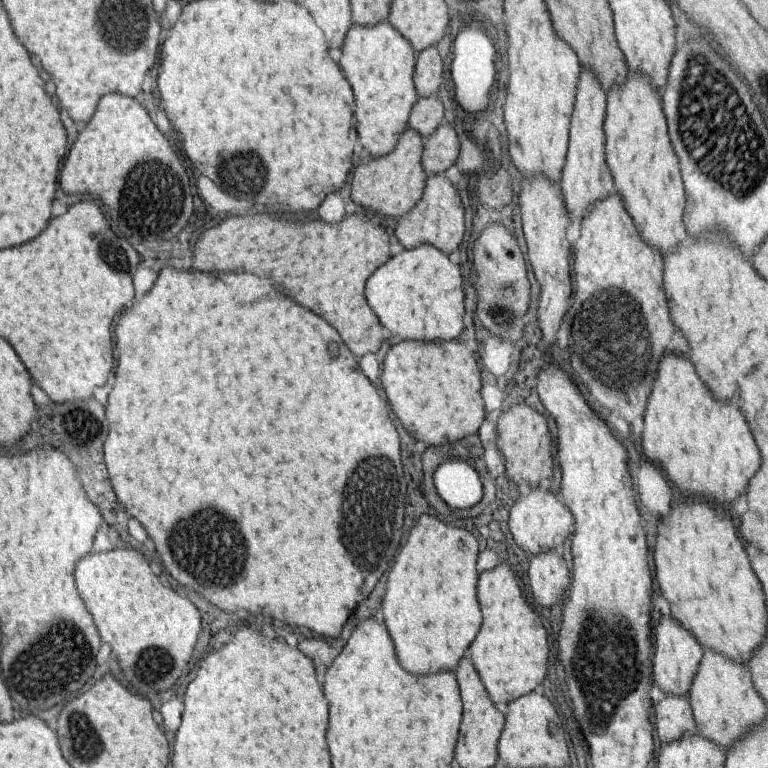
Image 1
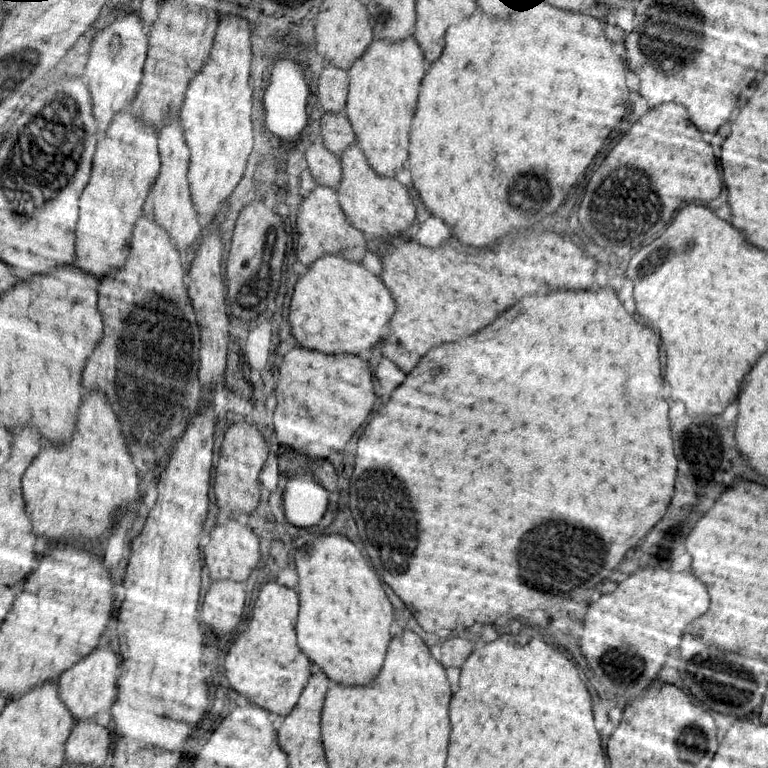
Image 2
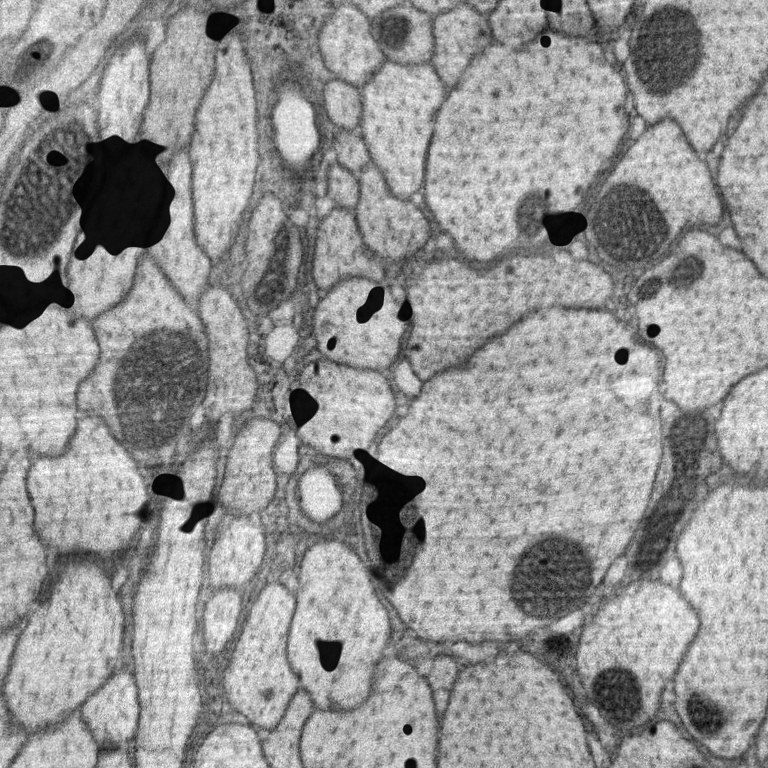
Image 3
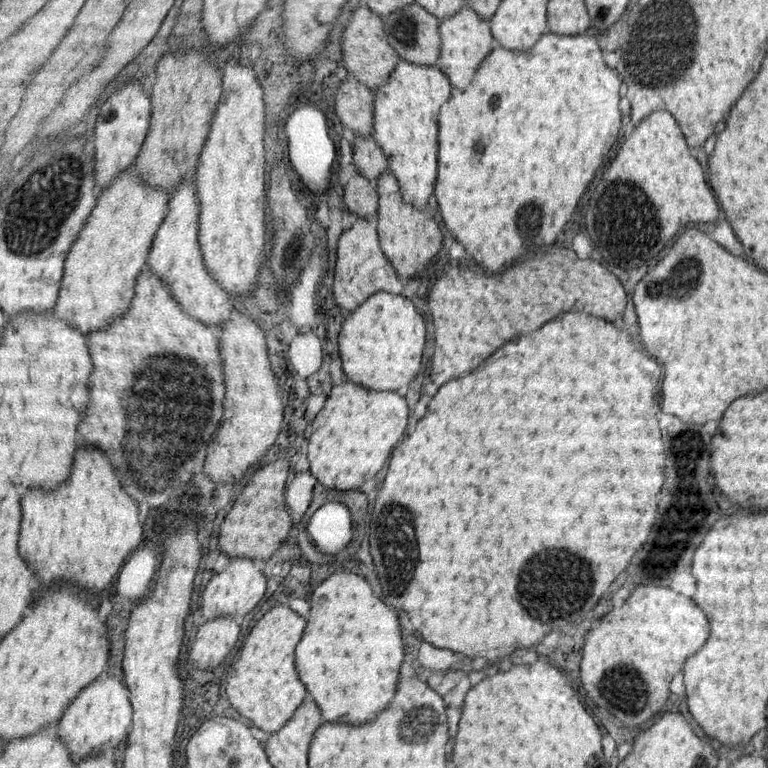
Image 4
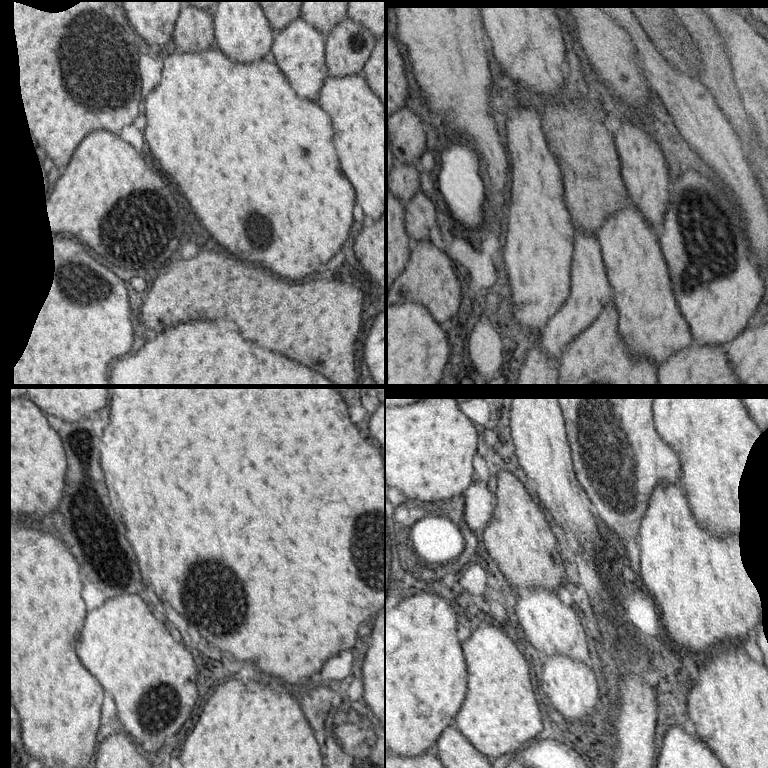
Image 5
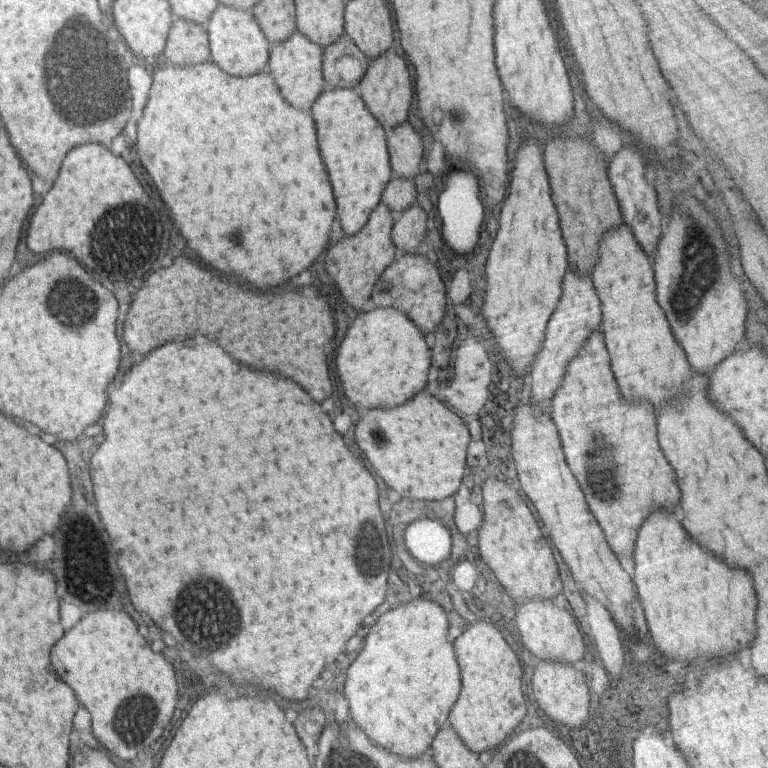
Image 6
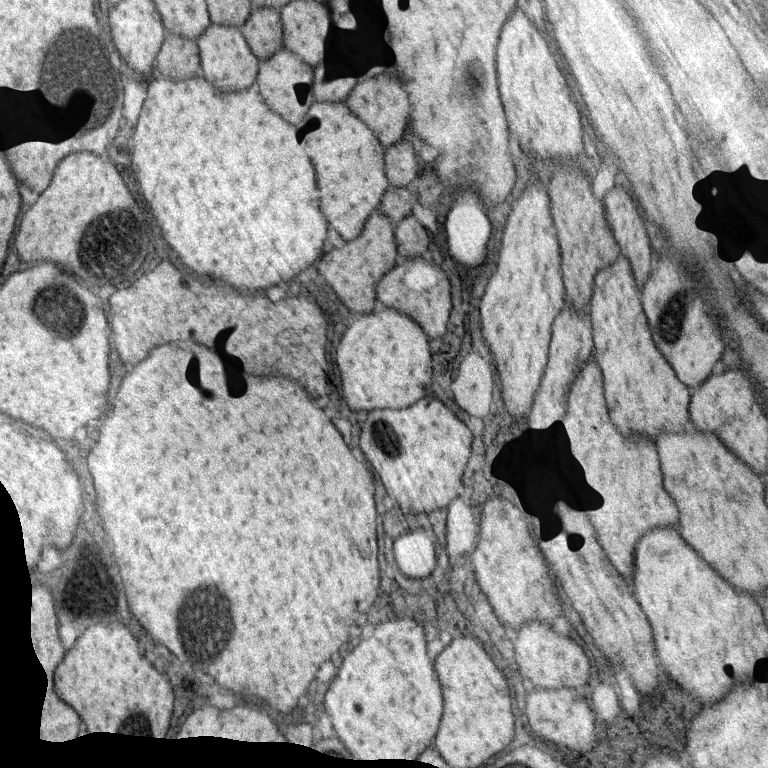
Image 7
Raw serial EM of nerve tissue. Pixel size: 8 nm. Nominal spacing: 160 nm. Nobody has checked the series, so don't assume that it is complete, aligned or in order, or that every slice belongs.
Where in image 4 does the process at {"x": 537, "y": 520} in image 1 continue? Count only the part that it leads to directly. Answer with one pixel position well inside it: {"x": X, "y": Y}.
{"x": 234, "y": 593}

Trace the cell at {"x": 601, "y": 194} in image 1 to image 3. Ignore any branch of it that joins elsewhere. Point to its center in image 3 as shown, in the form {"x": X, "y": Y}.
{"x": 170, "y": 238}

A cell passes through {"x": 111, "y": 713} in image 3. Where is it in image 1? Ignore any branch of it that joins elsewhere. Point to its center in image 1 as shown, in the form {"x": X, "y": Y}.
{"x": 677, "y": 657}

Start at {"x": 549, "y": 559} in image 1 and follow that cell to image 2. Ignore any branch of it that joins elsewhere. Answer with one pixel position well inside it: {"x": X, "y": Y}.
{"x": 222, "y": 610}

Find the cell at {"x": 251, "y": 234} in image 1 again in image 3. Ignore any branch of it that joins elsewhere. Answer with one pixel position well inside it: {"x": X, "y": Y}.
{"x": 453, "y": 308}

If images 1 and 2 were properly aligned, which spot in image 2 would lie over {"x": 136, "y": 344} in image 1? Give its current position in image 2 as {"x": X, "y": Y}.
{"x": 632, "y": 342}

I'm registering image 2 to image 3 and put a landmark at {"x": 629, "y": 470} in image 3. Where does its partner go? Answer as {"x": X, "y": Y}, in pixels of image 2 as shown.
{"x": 642, "y": 483}

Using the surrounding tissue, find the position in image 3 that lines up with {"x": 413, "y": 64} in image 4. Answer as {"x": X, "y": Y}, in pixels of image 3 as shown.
{"x": 413, "y": 74}

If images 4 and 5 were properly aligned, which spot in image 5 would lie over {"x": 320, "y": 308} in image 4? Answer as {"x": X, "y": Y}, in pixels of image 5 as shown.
{"x": 475, "y": 304}

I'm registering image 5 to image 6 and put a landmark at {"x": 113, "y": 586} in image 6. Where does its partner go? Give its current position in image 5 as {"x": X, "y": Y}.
{"x": 127, "y": 583}

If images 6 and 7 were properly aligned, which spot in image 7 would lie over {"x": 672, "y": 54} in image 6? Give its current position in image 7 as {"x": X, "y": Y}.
{"x": 675, "y": 58}

